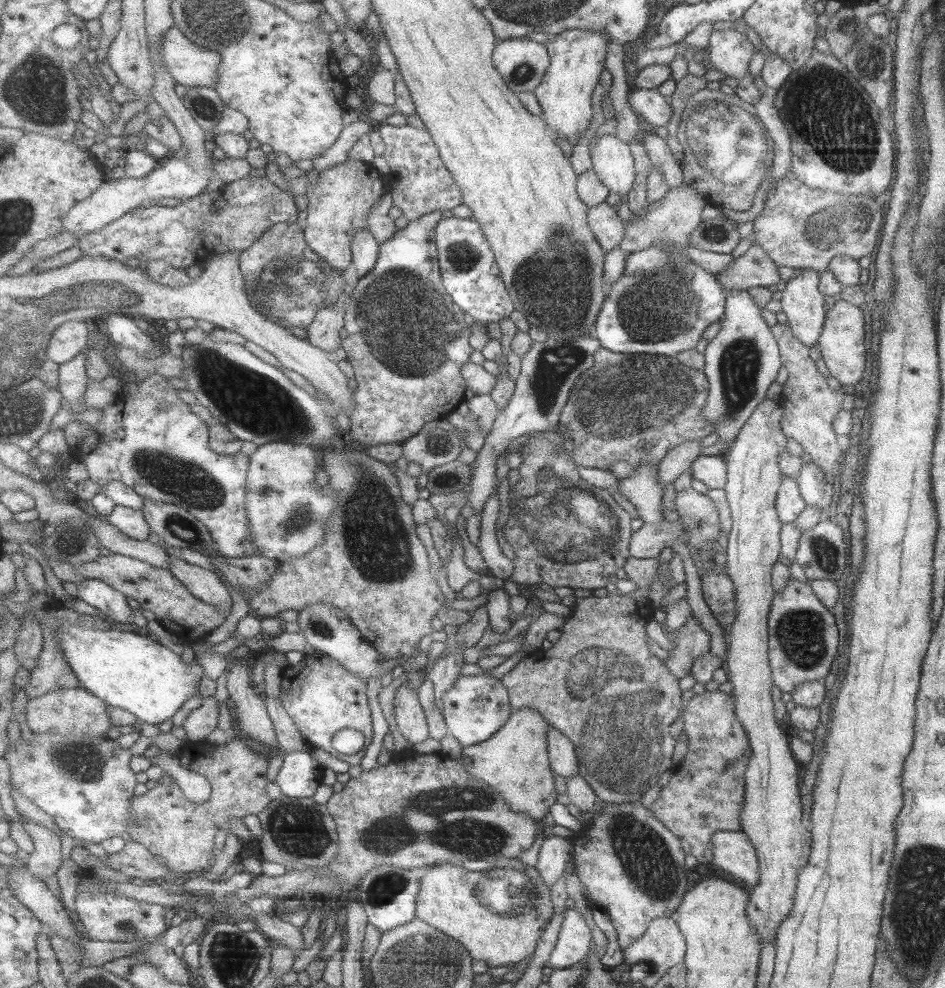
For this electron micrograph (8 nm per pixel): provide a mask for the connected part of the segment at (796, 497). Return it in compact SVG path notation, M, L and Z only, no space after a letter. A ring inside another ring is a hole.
M789 476L782 477L780 488L776 494L775 504L782 524L793 523L796 517L807 508L796 479Z

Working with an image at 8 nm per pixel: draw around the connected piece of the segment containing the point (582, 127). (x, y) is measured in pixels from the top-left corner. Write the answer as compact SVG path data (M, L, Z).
M580 29L568 30L568 32L552 37L548 41L552 66L548 71L545 81L536 91L544 107L546 121L550 124L550 129L554 135L565 136L571 141L572 138L579 138L581 135L584 135L584 132L588 129L588 125L590 125L590 120L592 120L592 115L594 114L592 92L594 92L594 88L596 88L596 84L600 80L602 70L607 68L606 58L611 41L610 36L604 34L604 32L592 32L592 30Z

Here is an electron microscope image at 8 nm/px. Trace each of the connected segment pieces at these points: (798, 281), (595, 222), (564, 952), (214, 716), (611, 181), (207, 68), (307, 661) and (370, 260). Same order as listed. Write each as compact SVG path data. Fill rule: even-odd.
M811 268L786 281L781 303L789 327L803 345L811 348L821 335L828 304L819 289L821 273Z
M606 201L588 210L590 227L606 251L619 247L625 237L625 226L616 212L616 208Z
M576 908L569 909L549 966L554 970L571 968L574 964L582 962L584 958L588 958L590 944L592 944L592 936L590 936L586 916Z
M210 696L204 700L201 707L192 711L183 724L189 737L188 743L201 744L207 741L208 736L214 734L214 730L218 728L218 722L220 722L220 705L214 696Z
M606 134L597 140L596 146L590 151L590 156L592 158L593 171L609 191L612 190L612 192L616 192L621 197L629 194L634 186L637 172L635 160L628 144L616 138L614 134Z
M177 27L166 32L161 46L165 66L181 84L191 88L215 87L223 56L215 50L196 44Z
M316 650L297 665L284 668L282 700L286 710L296 719L302 734L314 748L321 748L351 766L363 764L375 739L375 718L369 697L369 685L350 672L342 662L327 652ZM345 728L355 728L366 734L366 746L358 754L344 754L334 746L334 737Z
M370 228L361 230L354 239L355 266L360 278L368 276L379 263L381 248L380 242Z

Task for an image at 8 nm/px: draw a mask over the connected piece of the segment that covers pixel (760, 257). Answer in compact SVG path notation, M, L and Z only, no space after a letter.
M753 238L748 251L735 258L724 270L715 274L726 291L749 290L754 286L769 287L782 281L775 262Z

